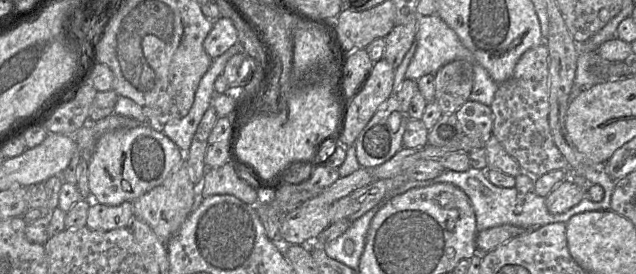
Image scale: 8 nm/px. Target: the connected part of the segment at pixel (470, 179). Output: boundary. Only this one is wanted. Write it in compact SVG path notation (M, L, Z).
M599 167L599 179L594 179L593 184L600 185L604 190L604 197L600 202L593 202L588 197L583 198L577 205L564 213L552 214L548 211L545 198L534 191L534 177L522 172L515 177L515 187L503 188L492 184L486 177L485 170L470 168L465 172L456 172L445 169L439 176L430 180L409 180L402 186L392 191L392 197L402 194L412 188L428 187L436 183L451 183L465 192L469 197L476 216L477 232L500 225L515 225L525 229L533 229L551 223L566 222L574 215L587 211L605 211L610 209L611 196L614 191L615 180L610 178Z

